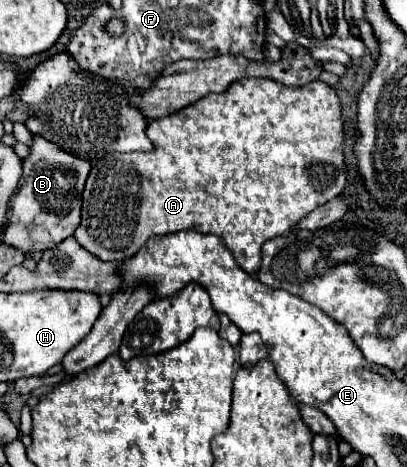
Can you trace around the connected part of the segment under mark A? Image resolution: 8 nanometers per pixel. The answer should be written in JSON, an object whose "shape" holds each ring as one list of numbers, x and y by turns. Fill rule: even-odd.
{"shape":[[238,79,234,81,224,93,210,93,196,103,166,115,162,119,154,119,146,127,146,135,154,145,154,151,150,153,110,153,102,159,96,159,92,165,92,171,88,175,84,195,82,195,82,223,74,233,74,239,90,251,94,257,102,261,128,261,132,259,152,237,160,235,172,235,180,231,198,231,204,235,216,235,224,241,224,245,232,251,236,263,246,271,254,273,260,267,260,249,264,241,288,233,288,229,298,223,304,215,314,211,316,207,322,207,330,199,338,197,346,183,346,165,342,157,342,107,332,87,328,87,322,81,308,83,304,87,286,87,272,79]]}

